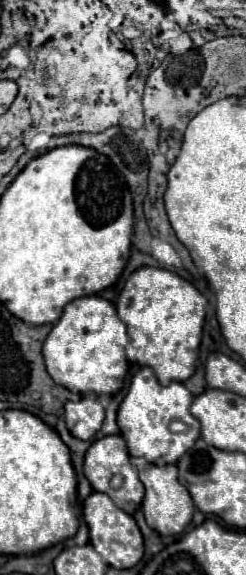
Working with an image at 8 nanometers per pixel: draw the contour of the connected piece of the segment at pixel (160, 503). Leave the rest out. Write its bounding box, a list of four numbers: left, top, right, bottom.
[130,459,194,535]

